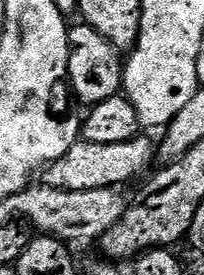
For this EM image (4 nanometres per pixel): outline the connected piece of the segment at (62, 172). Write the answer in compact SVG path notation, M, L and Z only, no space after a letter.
M146 134L133 136L128 142L108 142L97 144L79 139L58 160L48 165L41 173L41 183L48 188L62 190L100 190L101 188L118 188L129 180L134 180L150 163L156 160L156 144Z

